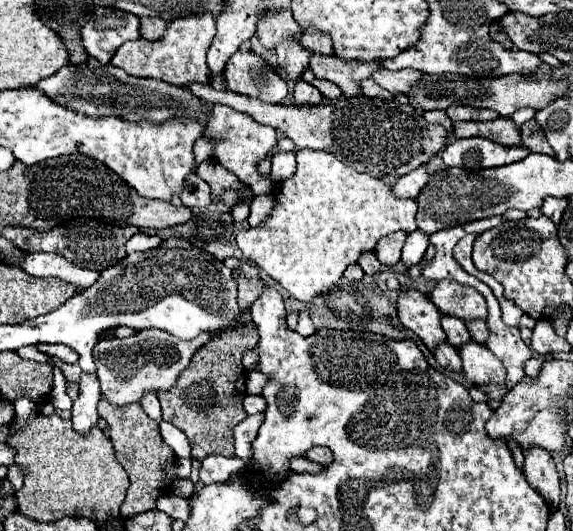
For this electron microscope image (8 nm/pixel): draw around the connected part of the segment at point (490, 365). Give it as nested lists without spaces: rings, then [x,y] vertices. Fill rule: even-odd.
[[[467,342],[459,350],[463,360],[463,374],[467,382],[479,388],[489,400],[503,400],[507,394],[505,386],[505,368],[499,358],[487,348],[477,342]]]

